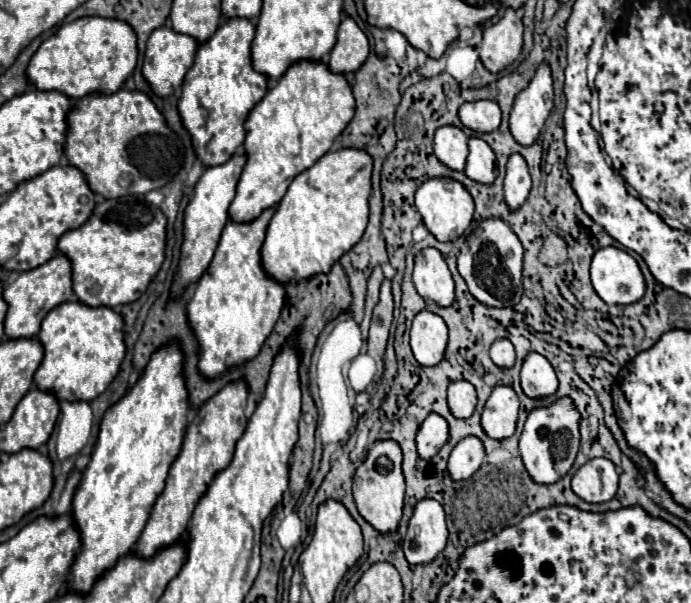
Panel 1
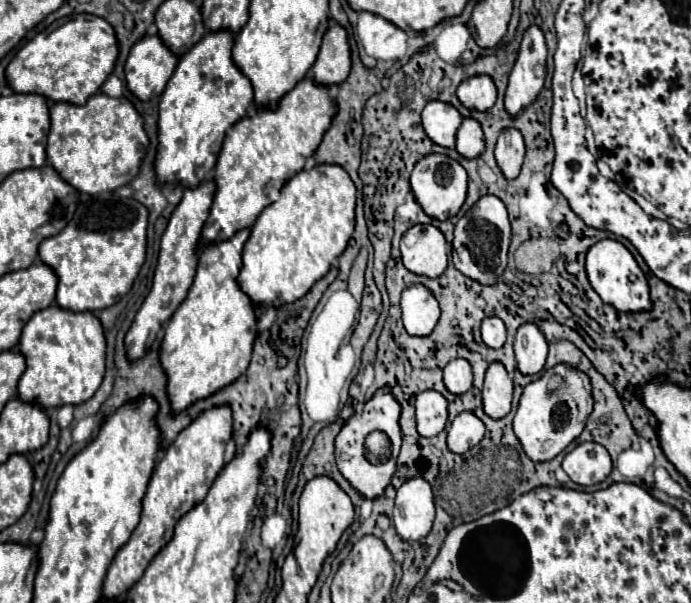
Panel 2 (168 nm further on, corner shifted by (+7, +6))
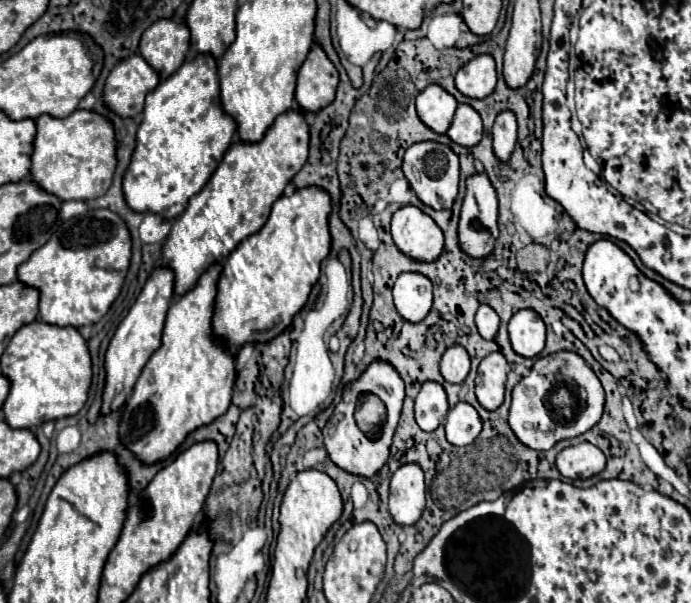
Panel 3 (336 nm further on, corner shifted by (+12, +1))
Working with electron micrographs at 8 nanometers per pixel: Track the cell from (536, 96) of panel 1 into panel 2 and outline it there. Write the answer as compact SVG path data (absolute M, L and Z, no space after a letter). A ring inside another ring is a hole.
M531 24L523 32L517 62L509 76L509 86L505 94L505 108L509 114L521 112L537 98L545 82L545 60L547 44L543 30L537 24Z

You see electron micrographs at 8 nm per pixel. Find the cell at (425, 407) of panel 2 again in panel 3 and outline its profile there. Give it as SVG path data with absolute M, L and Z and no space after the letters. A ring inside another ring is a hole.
M424 383L418 397L416 397L416 423L422 431L434 431L442 419L448 415L448 401L442 385L438 383Z

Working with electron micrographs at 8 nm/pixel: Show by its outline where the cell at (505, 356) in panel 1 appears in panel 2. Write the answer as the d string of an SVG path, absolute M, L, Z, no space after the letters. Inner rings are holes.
M491 316L485 318L481 324L481 338L489 348L501 348L505 344L505 324L501 322L501 318Z

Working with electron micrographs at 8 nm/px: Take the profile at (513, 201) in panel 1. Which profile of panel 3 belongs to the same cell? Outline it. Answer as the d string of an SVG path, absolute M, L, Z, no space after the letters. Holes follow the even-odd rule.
M504 111L496 117L492 127L492 139L494 139L494 155L502 163L508 163L516 147L516 117L510 111Z

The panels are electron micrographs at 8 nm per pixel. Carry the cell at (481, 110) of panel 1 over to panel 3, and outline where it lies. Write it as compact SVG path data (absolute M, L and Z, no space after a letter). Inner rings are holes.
M478 55L456 75L456 89L470 99L484 99L496 87L496 69L490 55Z

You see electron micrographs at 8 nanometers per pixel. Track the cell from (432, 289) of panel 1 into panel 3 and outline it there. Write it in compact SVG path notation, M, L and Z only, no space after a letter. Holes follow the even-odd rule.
M402 207L392 217L392 237L396 247L410 259L432 263L444 249L440 227L418 207Z

